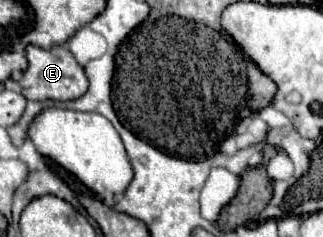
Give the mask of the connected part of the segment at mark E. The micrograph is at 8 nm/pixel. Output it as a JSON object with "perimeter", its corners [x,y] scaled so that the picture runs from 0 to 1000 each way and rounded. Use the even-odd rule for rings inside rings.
{"perimeter":[[[87,194],[80,236],[87,236],[93,278],[62,329],[68,405],[80,422],[211,430],[211,422],[235,422],[235,414],[266,397],[272,329],[260,312],[260,287],[235,262],[235,245],[211,219],[204,194],[167,194],[155,211],[136,211],[136,203],[118,203],[118,194]]]}

